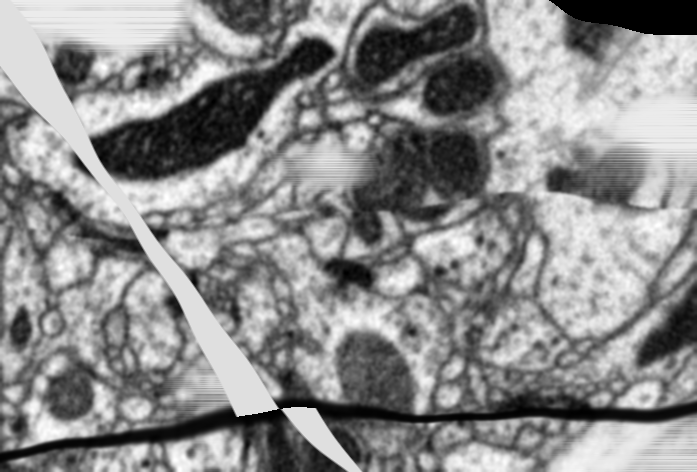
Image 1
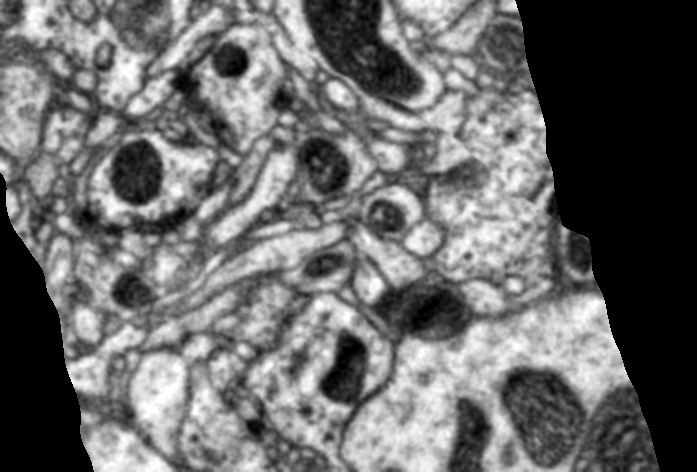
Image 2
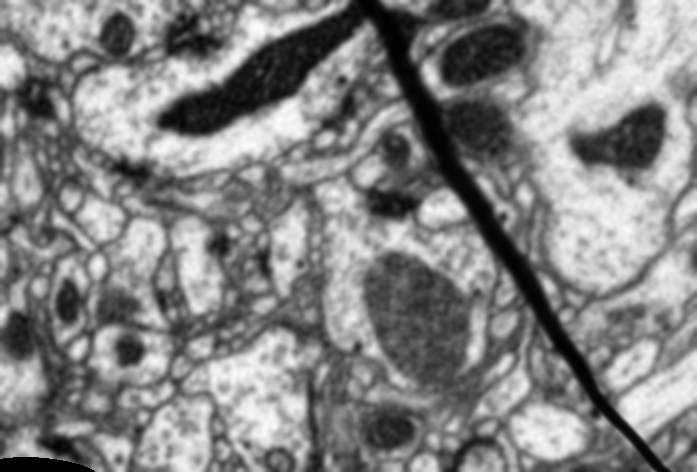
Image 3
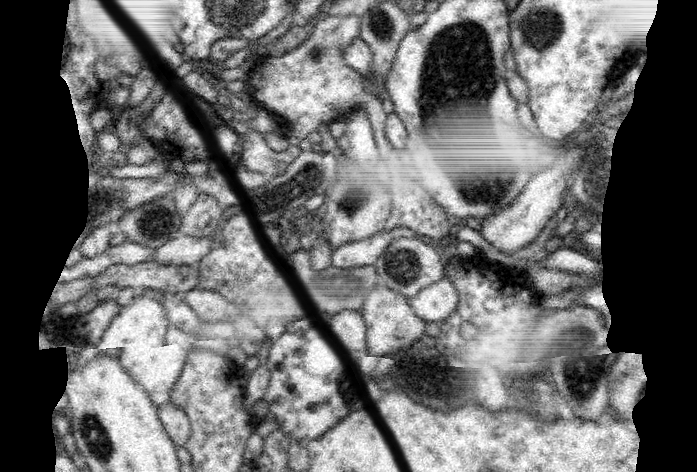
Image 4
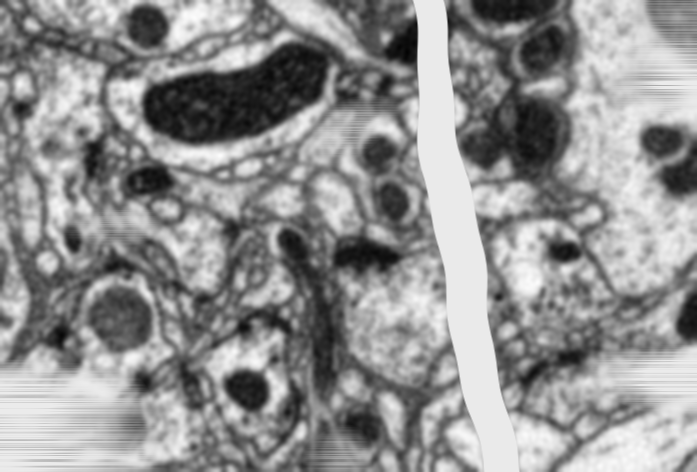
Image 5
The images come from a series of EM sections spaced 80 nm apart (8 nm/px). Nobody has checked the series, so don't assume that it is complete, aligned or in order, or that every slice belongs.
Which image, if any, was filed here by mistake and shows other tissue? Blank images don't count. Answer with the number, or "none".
none

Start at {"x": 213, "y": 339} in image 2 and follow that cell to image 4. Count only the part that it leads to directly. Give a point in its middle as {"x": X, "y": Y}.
{"x": 211, "y": 307}

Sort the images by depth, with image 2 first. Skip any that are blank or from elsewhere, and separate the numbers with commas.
2, 4, 5, 1, 3

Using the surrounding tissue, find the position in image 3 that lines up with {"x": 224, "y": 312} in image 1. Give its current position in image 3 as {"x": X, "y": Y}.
{"x": 253, "y": 267}

